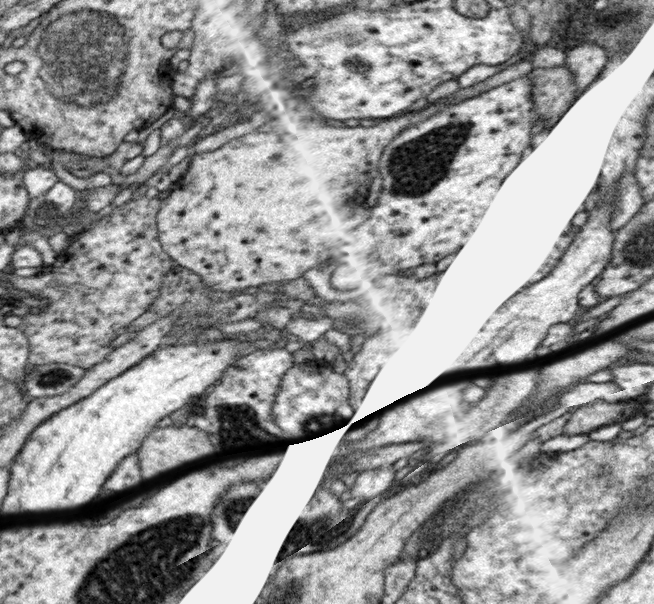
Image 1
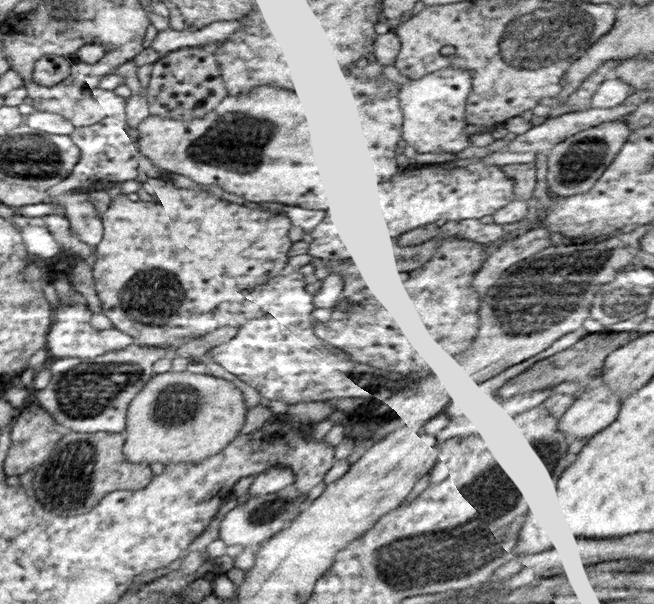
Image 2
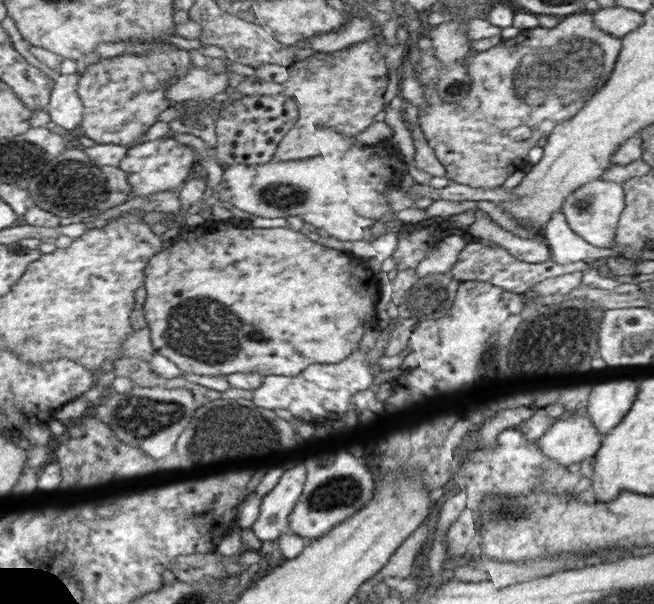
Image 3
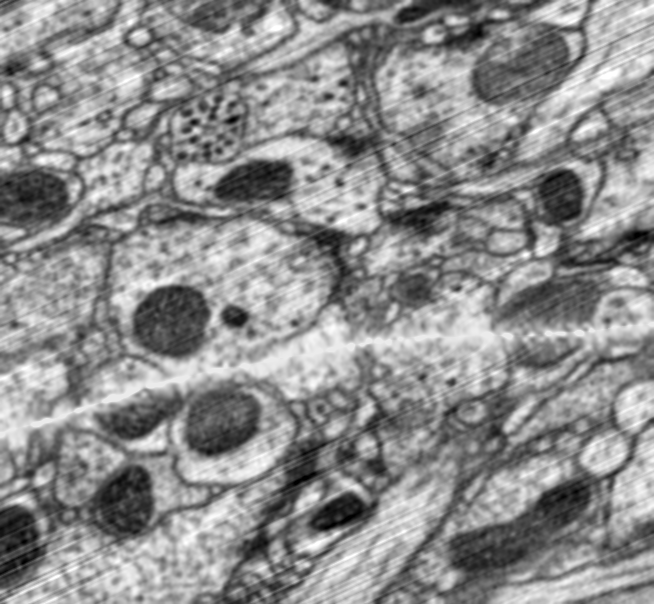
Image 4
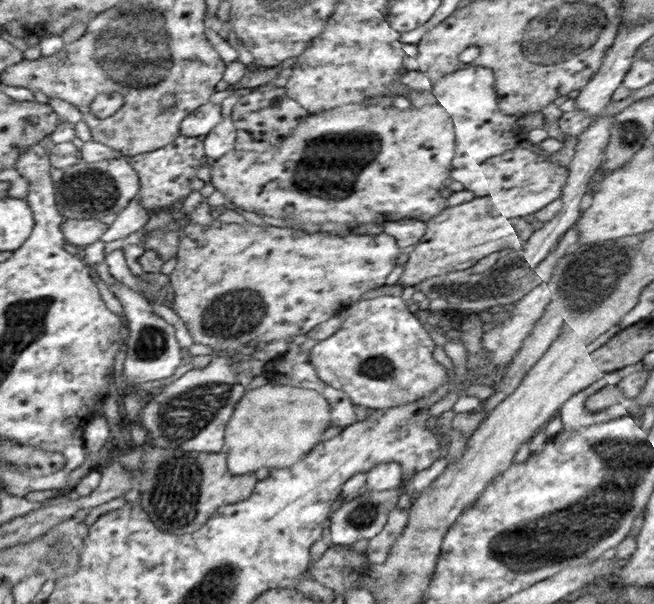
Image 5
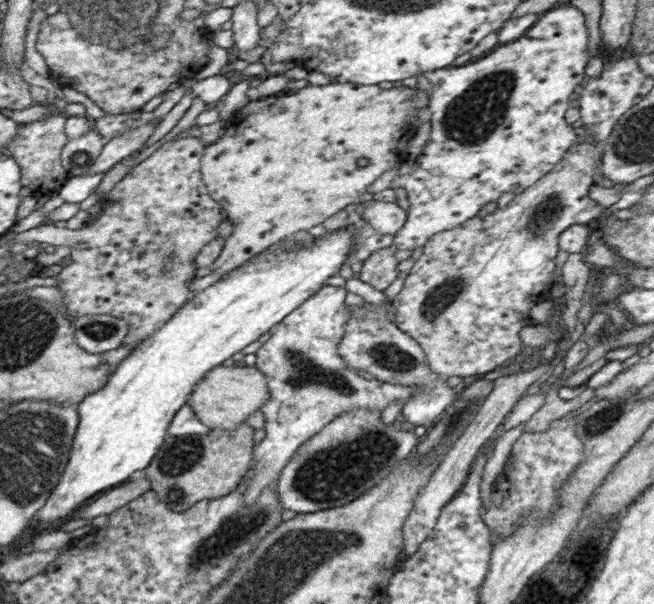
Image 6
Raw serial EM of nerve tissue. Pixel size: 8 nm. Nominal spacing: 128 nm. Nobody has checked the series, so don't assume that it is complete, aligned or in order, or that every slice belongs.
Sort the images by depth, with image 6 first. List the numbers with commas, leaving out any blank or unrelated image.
6, 1, 5, 2, 4, 3

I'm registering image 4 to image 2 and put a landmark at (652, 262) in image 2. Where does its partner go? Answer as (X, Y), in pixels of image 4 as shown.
(652, 283)

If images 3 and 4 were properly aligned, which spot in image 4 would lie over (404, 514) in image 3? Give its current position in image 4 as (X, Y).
(416, 528)

